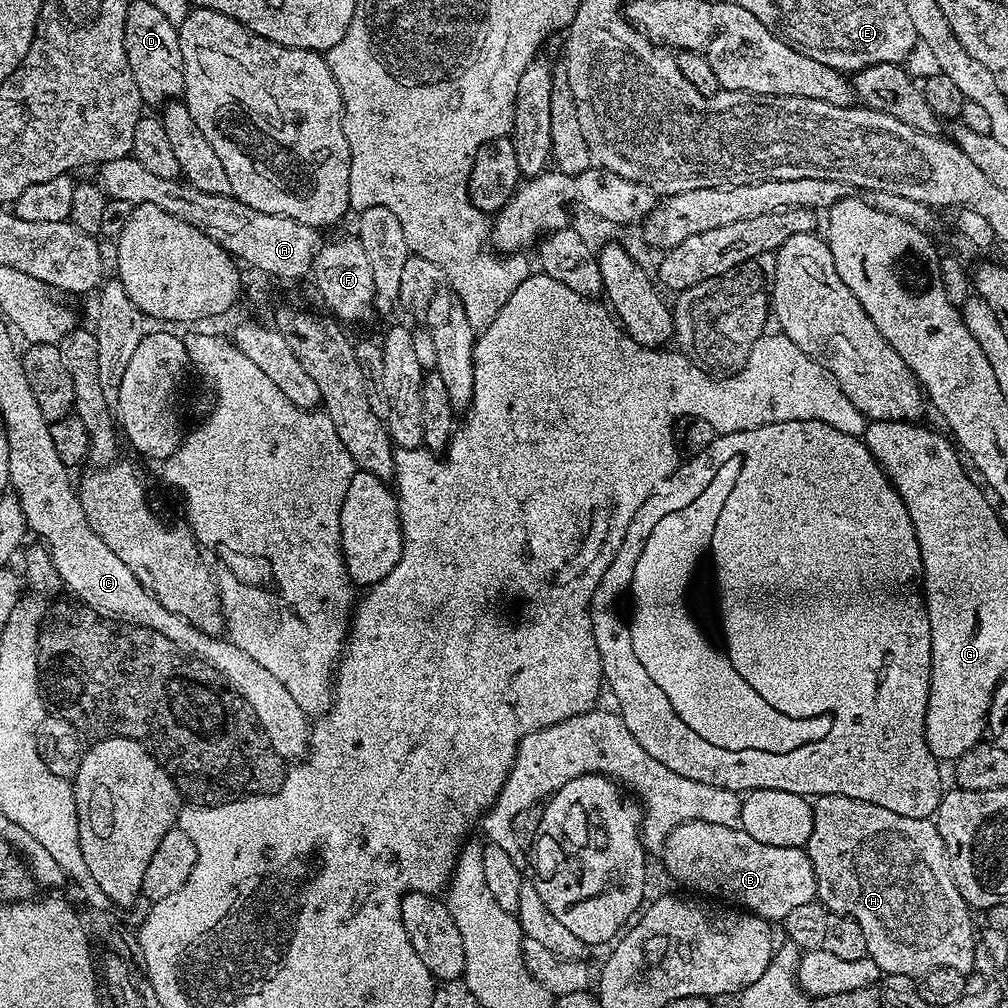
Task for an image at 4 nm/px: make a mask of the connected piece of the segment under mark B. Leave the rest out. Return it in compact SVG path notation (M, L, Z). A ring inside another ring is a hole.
M686 822L680 824L664 839L662 849L664 868L684 888L692 892L701 892L704 896L713 896L713 901L727 902L737 909L752 912L769 922L780 922L790 910L816 900L816 879L814 868L810 866L807 851L804 848L790 846L766 846L758 838L750 838L743 828L718 826L714 822Z

